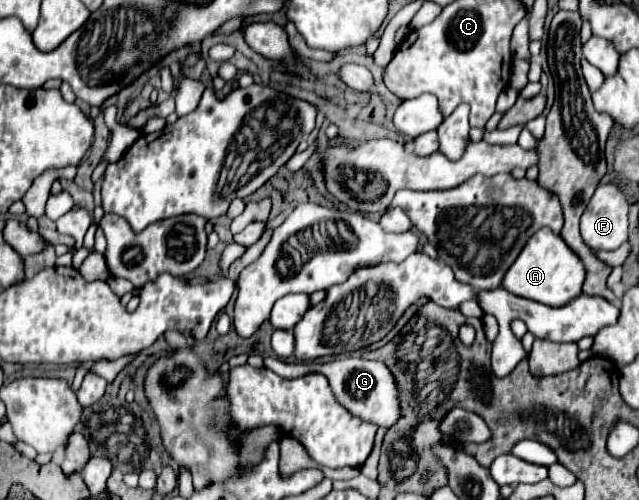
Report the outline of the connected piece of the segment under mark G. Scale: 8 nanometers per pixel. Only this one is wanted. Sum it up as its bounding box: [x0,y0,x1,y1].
[264,357,402,427]

